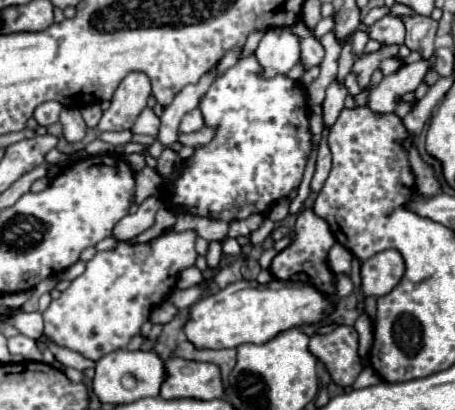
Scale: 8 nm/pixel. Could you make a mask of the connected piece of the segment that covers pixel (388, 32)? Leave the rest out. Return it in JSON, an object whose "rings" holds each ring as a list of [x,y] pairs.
{"rings":[[[383,17],[371,27],[367,27],[361,22],[358,30],[365,31],[369,35],[369,39],[379,41],[381,45],[403,45],[403,39],[405,39],[403,23],[397,17]]]}

